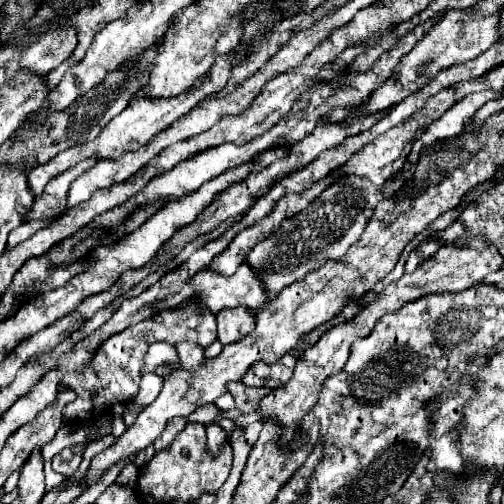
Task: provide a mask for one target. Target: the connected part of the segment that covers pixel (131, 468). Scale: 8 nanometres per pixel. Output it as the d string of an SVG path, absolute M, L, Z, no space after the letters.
M134 463L126 465L116 479L116 484L135 483L139 478L139 471Z

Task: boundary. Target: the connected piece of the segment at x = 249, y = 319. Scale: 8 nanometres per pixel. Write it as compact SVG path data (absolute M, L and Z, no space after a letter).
M233 308L217 314L217 340L227 346L245 338L255 328L255 316L247 308Z

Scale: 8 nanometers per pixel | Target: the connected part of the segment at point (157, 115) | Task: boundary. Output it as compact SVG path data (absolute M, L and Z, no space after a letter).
M219 54L219 56L215 56L215 62L213 62L213 66L209 68L205 80L201 80L197 86L187 88L187 92L181 92L181 96L169 96L169 98L149 98L149 96L143 96L143 98L135 98L135 102L131 102L115 120L111 120L111 124L105 124L103 132L101 132L95 140L91 140L91 142L87 142L87 144L77 144L75 148L67 148L67 150L59 152L59 154L57 154L53 160L49 160L47 164L41 164L41 166L33 168L31 174L29 174L29 186L31 186L33 194L39 196L39 194L43 192L45 184L47 184L51 178L55 178L57 174L69 170L71 166L75 166L75 164L81 162L81 160L87 160L87 158L91 158L91 156L97 156L99 160L101 160L101 158L109 158L109 156L115 158L115 156L121 156L121 154L125 154L125 152L137 150L137 148L141 148L143 144L147 144L147 140L151 140L155 134L163 132L173 120L177 120L179 116L187 114L191 108L195 108L203 98L207 98L207 96L219 92L219 90L227 84L227 80L229 80L229 76L231 76L231 68L233 68L233 66L231 66L231 60L233 60L231 54Z

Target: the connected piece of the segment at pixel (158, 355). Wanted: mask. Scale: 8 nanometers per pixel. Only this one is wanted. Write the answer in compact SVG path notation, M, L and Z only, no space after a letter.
M157 342L149 348L147 356L145 356L145 364L141 368L141 374L147 374L147 372L153 372L157 366L161 366L163 362L177 362L177 356L175 356L175 350L173 346L169 346L167 342Z

